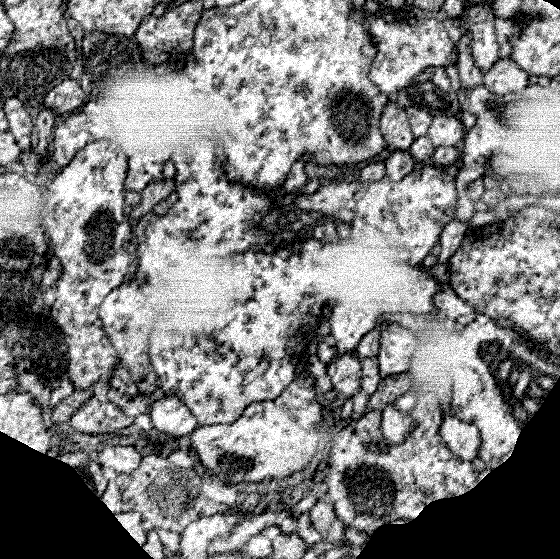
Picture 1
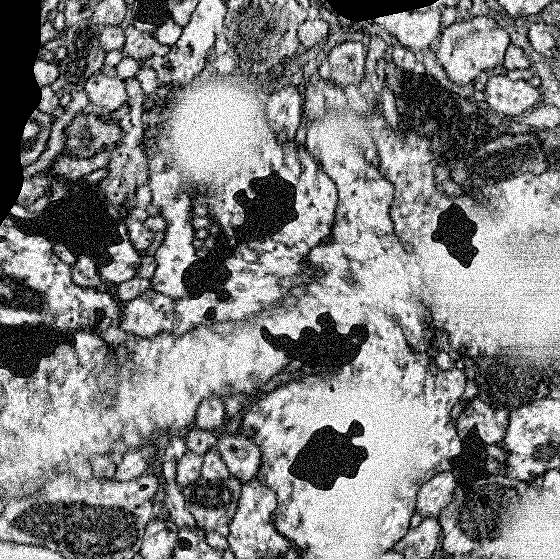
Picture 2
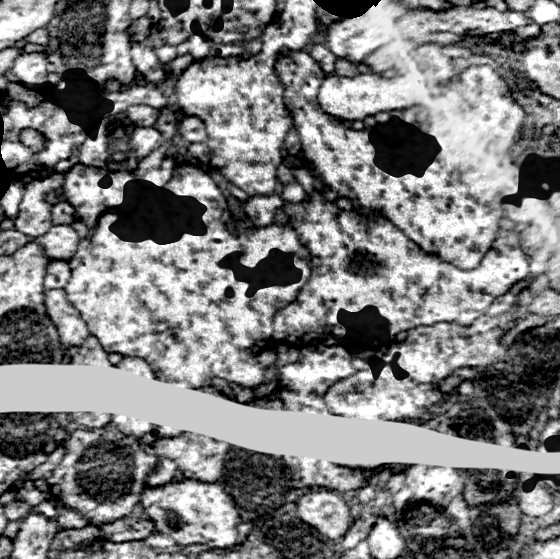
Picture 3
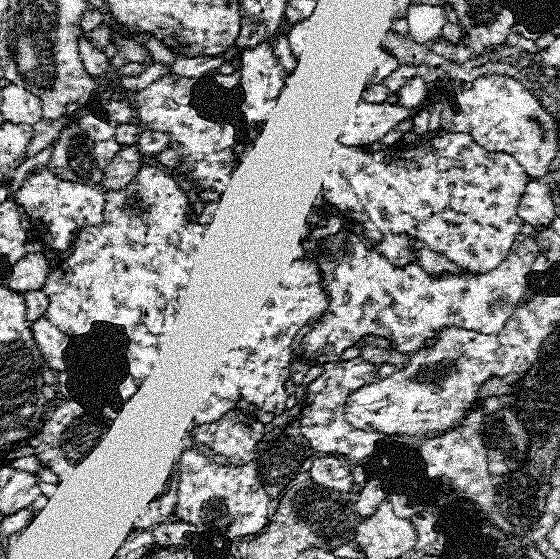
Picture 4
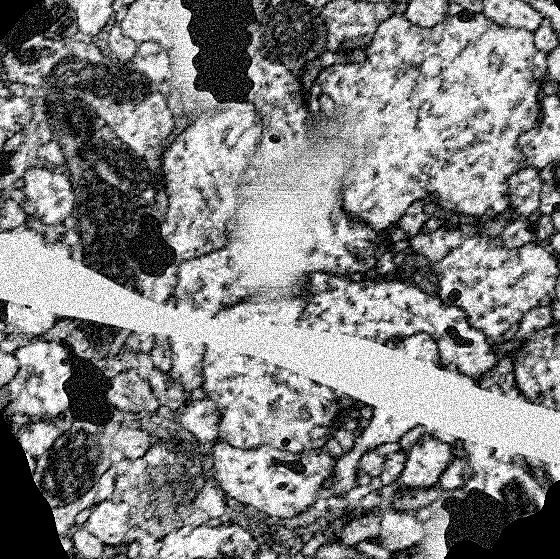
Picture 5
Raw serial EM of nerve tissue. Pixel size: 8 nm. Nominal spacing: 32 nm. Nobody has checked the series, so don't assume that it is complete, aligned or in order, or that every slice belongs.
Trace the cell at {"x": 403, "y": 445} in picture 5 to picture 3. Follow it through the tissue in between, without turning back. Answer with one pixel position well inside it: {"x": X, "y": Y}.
{"x": 344, "y": 67}

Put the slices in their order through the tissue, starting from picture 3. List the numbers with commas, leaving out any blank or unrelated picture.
3, 2, 5, 4, 1

